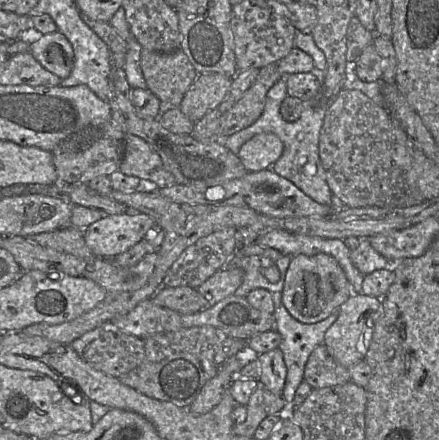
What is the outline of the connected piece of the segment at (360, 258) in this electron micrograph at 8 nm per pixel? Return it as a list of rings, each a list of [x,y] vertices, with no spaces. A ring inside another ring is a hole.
[[[348,237],[343,242],[350,251],[354,266],[361,274],[367,275],[380,269],[391,270],[391,262],[372,247],[368,238]],[[357,243],[358,246],[353,249]]]

